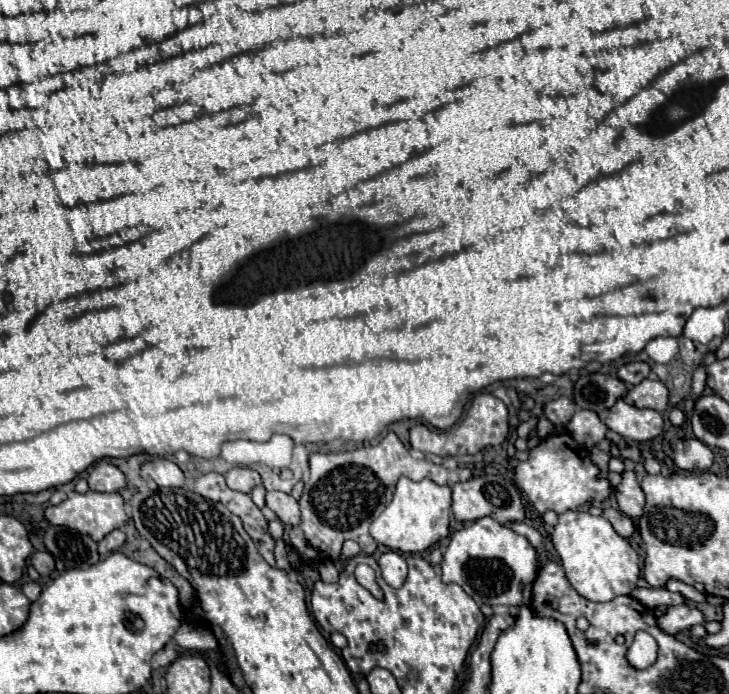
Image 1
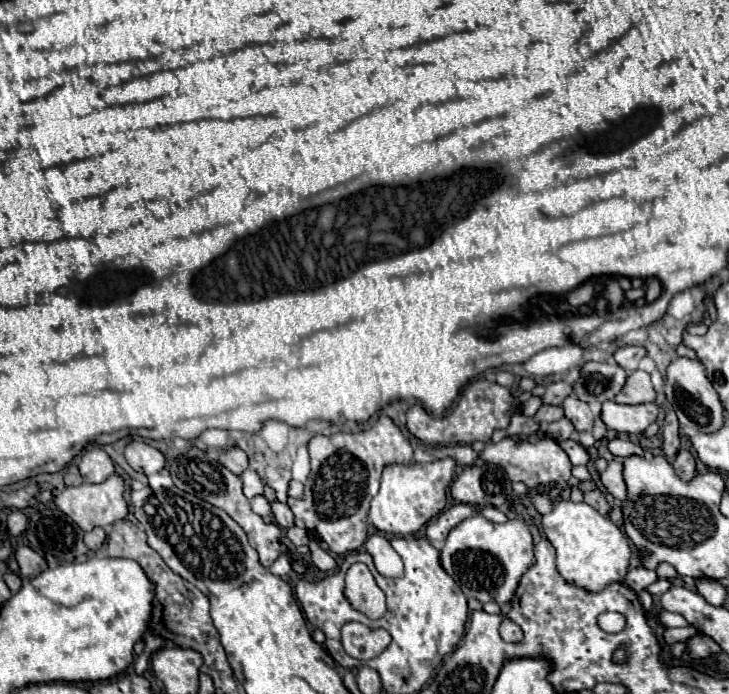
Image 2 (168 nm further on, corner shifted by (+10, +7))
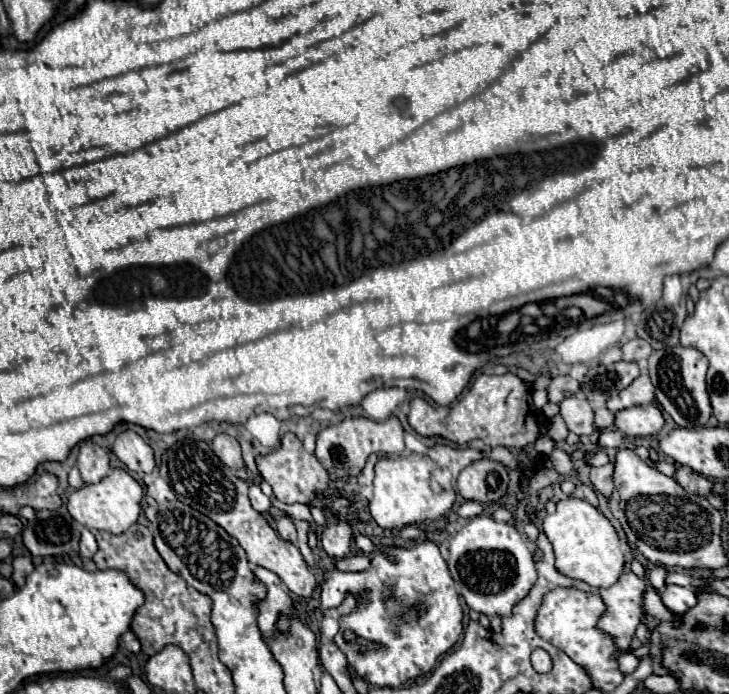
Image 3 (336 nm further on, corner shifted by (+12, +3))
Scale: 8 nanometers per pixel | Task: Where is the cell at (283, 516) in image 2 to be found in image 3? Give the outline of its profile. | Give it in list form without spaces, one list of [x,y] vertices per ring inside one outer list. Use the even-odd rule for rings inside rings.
[[[286,515],[280,517],[280,519],[276,521],[276,531],[278,531],[278,535],[280,535],[282,539],[296,543],[296,527],[294,527],[294,523],[292,523],[290,517],[286,517]]]

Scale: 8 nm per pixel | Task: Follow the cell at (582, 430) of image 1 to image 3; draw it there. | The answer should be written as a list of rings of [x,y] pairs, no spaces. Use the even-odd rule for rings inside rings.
[[[582,395],[568,397],[560,403],[560,415],[564,417],[570,431],[576,435],[592,435],[594,433],[594,411]]]

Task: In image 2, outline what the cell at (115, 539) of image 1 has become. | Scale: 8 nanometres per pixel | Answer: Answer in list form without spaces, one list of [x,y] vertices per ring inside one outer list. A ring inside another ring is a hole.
[[[94,527],[92,531],[88,531],[88,533],[84,535],[84,543],[86,543],[86,547],[92,549],[92,551],[100,549],[100,545],[104,543],[104,539],[106,539],[106,531],[100,529],[100,527]]]

